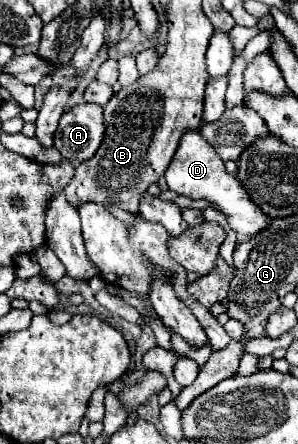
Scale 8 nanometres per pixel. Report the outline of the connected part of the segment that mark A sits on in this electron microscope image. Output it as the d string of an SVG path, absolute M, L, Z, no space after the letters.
M76 104L60 118L54 146L68 160L90 160L102 142L102 106Z

